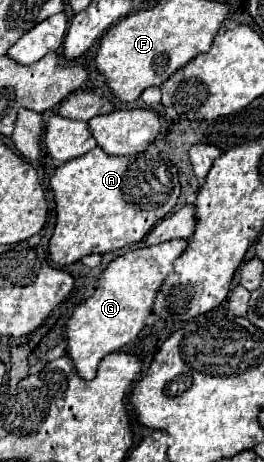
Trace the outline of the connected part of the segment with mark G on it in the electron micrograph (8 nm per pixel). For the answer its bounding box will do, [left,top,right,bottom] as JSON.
[64,240,184,378]

